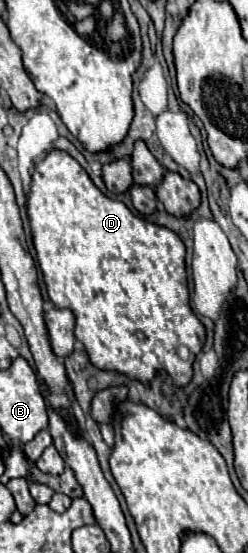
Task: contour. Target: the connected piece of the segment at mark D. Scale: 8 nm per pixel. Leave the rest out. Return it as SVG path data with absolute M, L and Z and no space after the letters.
M61 149L49 151L43 161L35 163L35 169L31 175L31 187L29 187L29 195L27 195L27 217L29 217L31 235L33 235L33 245L37 251L37 261L39 261L43 281L47 287L47 295L55 307L67 307L75 313L75 337L83 343L85 351L91 357L91 363L99 369L113 369L113 371L125 373L131 379L137 379L141 383L149 383L157 371L165 371L167 375L171 375L175 385L179 385L179 387L187 385L193 377L193 369L191 369L193 361L191 359L189 361L179 359L175 347L179 343L185 343L191 351L201 351L203 341L205 341L205 327L199 323L199 319L195 317L195 313L189 307L189 287L187 287L187 273L185 273L185 245L179 239L179 235L173 233L171 229L163 227L163 225L155 225L147 219L133 215L131 209L123 201L115 201L115 199L109 199L107 195L103 195L93 185L87 171L69 153L65 153Z

